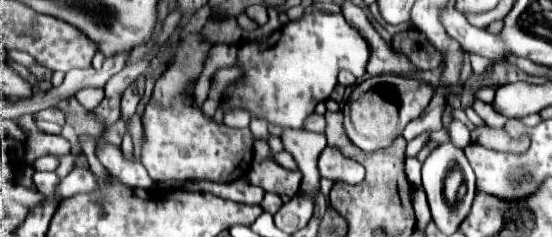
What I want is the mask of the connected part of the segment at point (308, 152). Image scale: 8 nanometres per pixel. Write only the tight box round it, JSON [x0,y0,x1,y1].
[281,129,325,195]

